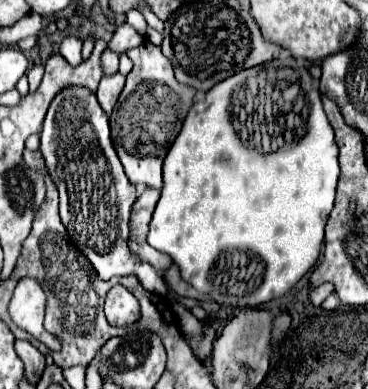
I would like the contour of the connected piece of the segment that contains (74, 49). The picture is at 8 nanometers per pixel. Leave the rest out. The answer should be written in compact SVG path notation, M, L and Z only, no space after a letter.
M66 37L59 48L59 53L70 63L72 66L77 66L82 62L82 40L76 37Z

